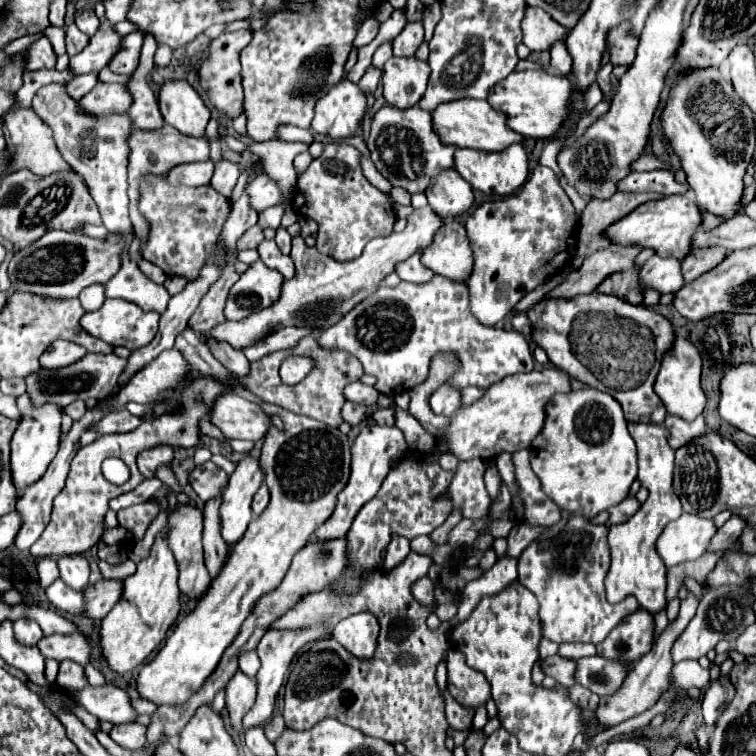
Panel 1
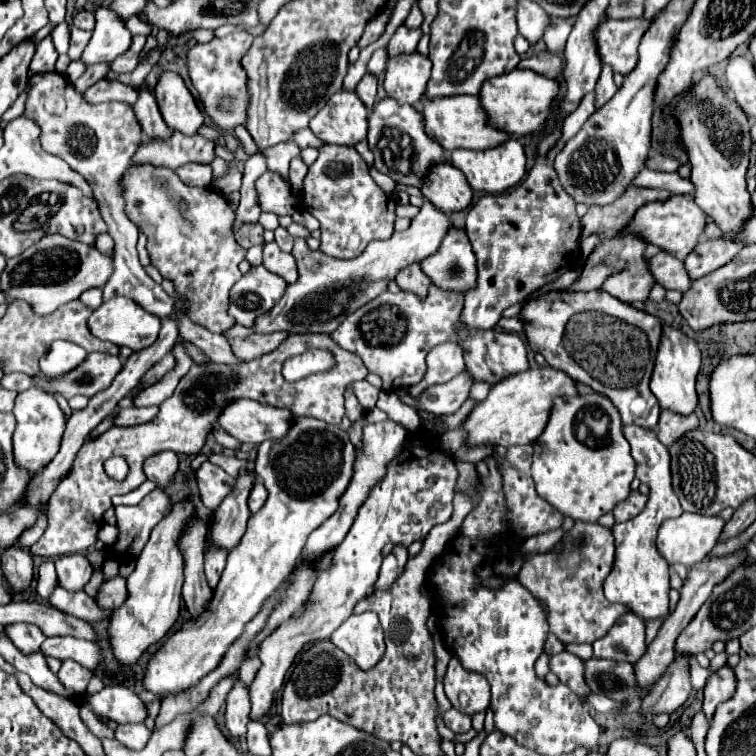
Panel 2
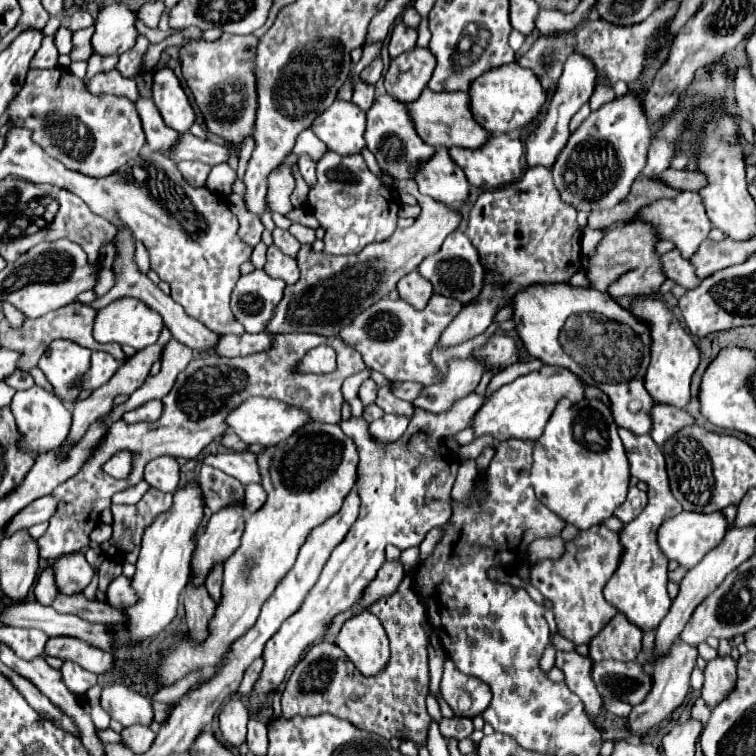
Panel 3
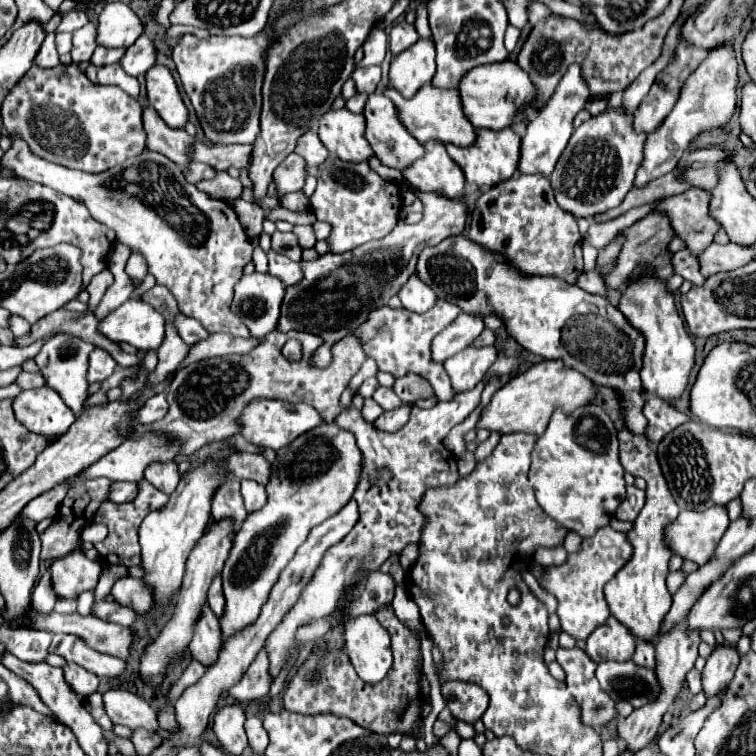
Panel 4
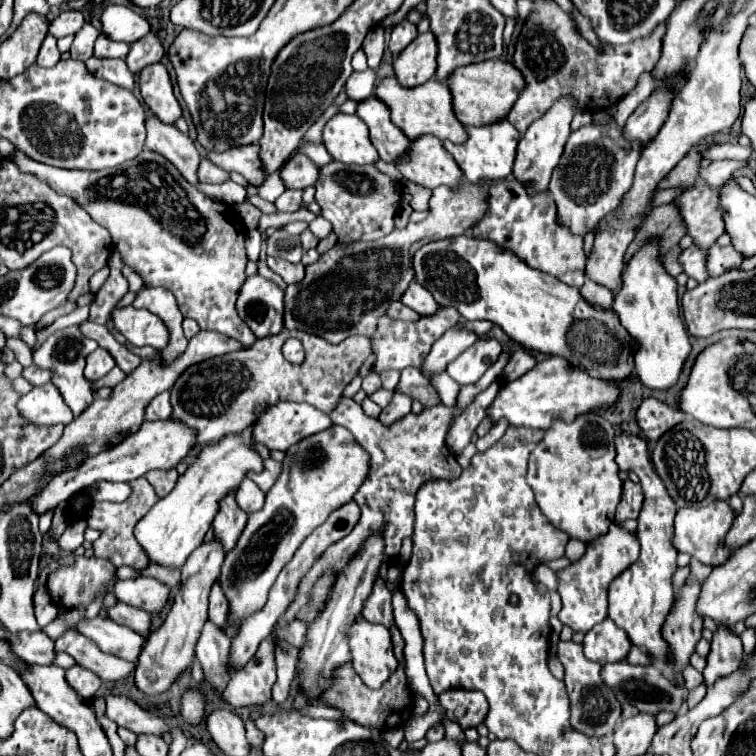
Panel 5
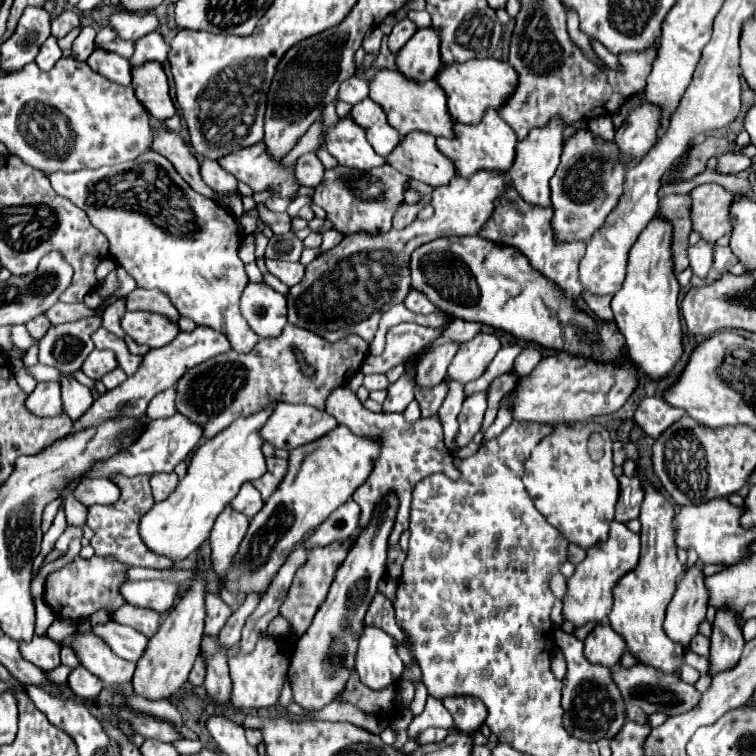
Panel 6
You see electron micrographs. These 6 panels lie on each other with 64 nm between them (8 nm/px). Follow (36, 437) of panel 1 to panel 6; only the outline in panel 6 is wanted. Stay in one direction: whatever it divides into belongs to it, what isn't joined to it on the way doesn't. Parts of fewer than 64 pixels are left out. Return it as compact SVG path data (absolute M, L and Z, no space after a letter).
M40 382L34 392L26 398L24 406L40 418L52 418L64 414L60 400L60 384L58 382Z

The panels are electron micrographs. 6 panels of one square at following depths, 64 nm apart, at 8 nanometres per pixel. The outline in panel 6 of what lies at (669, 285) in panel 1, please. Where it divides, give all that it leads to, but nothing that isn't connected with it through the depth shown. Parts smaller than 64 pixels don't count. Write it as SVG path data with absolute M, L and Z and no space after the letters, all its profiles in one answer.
M700 240L696 246L688 248L688 260L690 260L690 270L698 278L706 278L710 268L712 268L712 244Z

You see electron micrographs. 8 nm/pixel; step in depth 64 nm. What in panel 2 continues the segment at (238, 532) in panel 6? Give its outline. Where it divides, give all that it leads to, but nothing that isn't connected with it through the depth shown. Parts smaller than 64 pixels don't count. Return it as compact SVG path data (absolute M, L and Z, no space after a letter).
M204 462L196 470L196 484L204 506L210 510L216 510L220 502L230 494L234 478L228 476L222 468L214 466L212 462Z

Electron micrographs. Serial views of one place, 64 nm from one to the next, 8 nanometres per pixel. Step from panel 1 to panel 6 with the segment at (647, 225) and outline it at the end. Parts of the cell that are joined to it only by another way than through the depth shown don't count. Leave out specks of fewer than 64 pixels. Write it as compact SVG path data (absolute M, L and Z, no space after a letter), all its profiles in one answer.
M702 184L702 186L696 186L692 192L690 192L690 198L692 198L692 204L690 204L690 218L692 218L692 228L694 232L698 232L706 242L714 244L718 238L722 238L724 234L728 234L732 230L732 224L730 224L730 204L732 200L736 198L734 192L728 192L724 190L720 184Z

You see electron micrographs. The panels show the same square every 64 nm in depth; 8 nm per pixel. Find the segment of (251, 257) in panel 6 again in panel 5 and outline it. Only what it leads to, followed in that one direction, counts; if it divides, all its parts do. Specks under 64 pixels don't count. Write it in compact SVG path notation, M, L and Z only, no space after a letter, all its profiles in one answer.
M258 230L246 231L245 249L249 261L258 261L262 238Z

